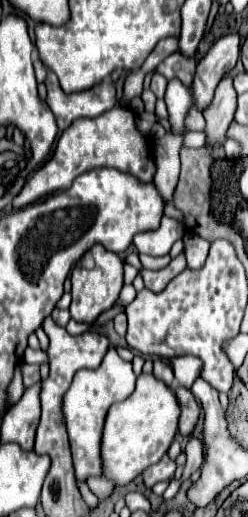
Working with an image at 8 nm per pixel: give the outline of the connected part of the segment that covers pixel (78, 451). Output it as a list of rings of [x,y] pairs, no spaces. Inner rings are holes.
[[[110,347],[102,365],[98,369],[84,369],[78,371],[70,389],[64,395],[64,419],[68,427],[72,457],[74,457],[74,469],[78,481],[86,483],[90,477],[102,477],[102,457],[100,457],[100,437],[104,429],[104,419],[112,403],[124,401],[136,385],[136,375],[132,371],[132,363],[120,359],[116,353],[116,347]]]

